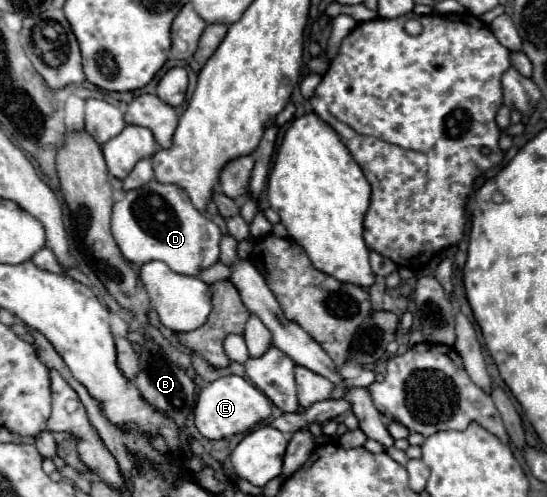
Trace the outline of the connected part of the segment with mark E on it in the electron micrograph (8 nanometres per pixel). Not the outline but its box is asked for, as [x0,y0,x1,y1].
[194,375,272,439]

